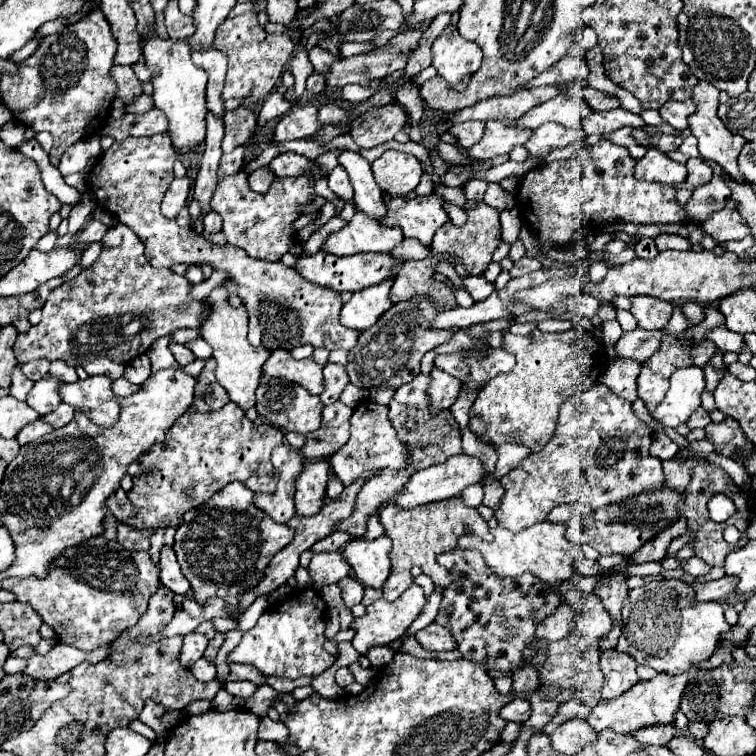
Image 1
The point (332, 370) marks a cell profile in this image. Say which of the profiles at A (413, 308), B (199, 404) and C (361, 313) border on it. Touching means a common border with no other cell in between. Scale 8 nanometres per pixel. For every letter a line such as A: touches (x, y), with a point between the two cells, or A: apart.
A: touches (346, 372)
B: apart
C: apart

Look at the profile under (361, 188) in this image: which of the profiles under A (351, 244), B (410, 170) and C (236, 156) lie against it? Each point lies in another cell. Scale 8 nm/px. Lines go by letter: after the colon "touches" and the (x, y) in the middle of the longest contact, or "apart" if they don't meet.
A: touches (367, 215)
B: touches (375, 179)
C: apart

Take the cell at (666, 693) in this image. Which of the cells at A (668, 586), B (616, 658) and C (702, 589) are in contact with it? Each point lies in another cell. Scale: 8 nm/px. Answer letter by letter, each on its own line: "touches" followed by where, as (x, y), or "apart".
A: touches (673, 673)
B: touches (621, 694)
C: apart

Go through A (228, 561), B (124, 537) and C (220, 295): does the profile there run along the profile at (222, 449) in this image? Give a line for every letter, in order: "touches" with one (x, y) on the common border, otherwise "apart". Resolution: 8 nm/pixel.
A: touches (214, 494)
B: touches (137, 528)
C: touches (238, 405)

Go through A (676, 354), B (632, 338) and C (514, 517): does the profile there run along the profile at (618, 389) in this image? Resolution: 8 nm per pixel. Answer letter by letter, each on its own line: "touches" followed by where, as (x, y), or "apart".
A: touches (636, 380)
B: touches (629, 358)
C: touches (613, 393)

